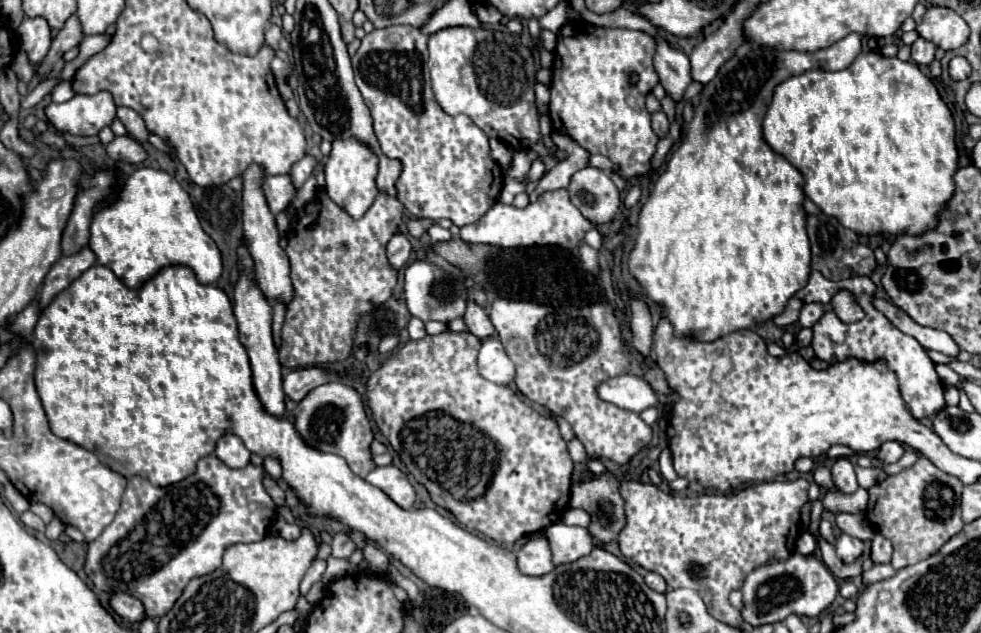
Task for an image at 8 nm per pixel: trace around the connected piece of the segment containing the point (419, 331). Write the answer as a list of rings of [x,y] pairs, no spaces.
[[[412,318],[412,320],[410,320],[410,324],[408,324],[408,332],[410,332],[410,338],[412,338],[412,340],[424,338],[424,336],[426,336],[424,322],[422,322],[422,320],[418,320],[418,318]]]

